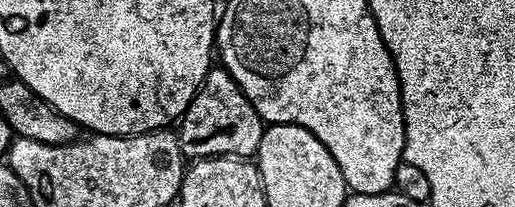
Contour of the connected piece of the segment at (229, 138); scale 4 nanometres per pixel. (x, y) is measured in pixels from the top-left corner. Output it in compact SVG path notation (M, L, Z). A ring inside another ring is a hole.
M223 67L208 70L200 90L194 95L190 107L186 107L178 122L178 140L185 158L201 157L242 157L251 158L262 143L266 128L264 122L254 111L250 99L238 87ZM180 128L180 129L179 129Z

